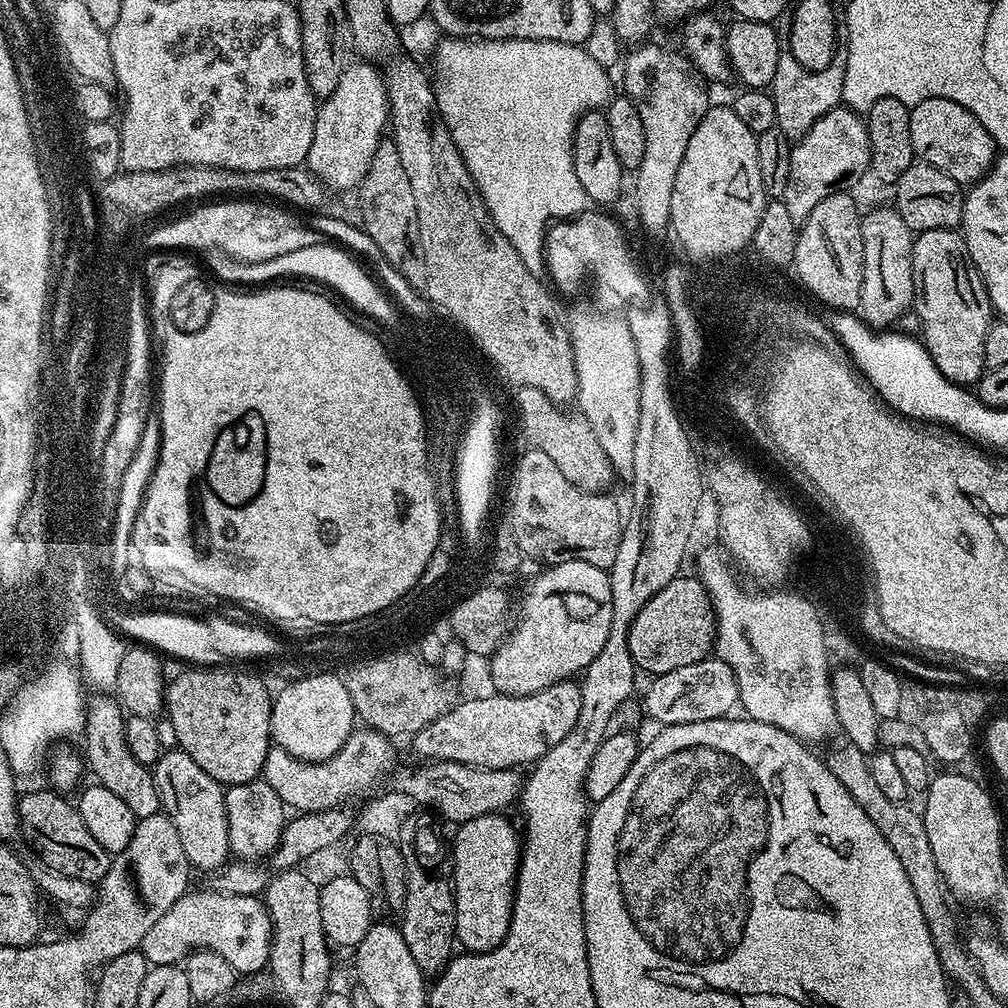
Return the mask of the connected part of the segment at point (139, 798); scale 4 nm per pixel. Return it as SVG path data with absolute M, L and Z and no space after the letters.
M96 694L87 701L87 717L82 733L84 740L83 759L86 761L87 771L93 772L95 783L101 784L110 794L118 794L126 806L137 818L152 816L161 811L160 795L152 777L152 768L147 764L140 764L130 754L130 746L126 746L125 713L119 703L111 695Z

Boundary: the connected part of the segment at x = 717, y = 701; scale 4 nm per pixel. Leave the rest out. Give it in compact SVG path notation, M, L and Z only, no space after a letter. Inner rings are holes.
M718 658L690 662L690 666L678 666L678 670L652 676L650 682L652 685L644 692L642 708L647 719L649 716L657 720L660 726L722 720L740 702L738 678L734 678L734 670L730 670L730 666Z

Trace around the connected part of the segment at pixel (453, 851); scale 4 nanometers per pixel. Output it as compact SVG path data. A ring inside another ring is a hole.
M491 812L482 818L455 829L456 837L450 840L450 879L456 894L456 938L461 949L470 952L489 952L506 938L512 917L512 897L516 894L516 874L520 870L522 836L504 814Z

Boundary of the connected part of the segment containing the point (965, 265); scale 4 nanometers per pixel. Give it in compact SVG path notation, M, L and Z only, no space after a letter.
M950 228L919 233L912 242L912 269L916 283L914 312L920 315L924 349L930 354L930 358L934 358L934 366L942 370L947 380L965 386L975 385L986 371L984 338L988 335L988 327L994 323L994 309L988 300L982 278L970 258L963 235Z

